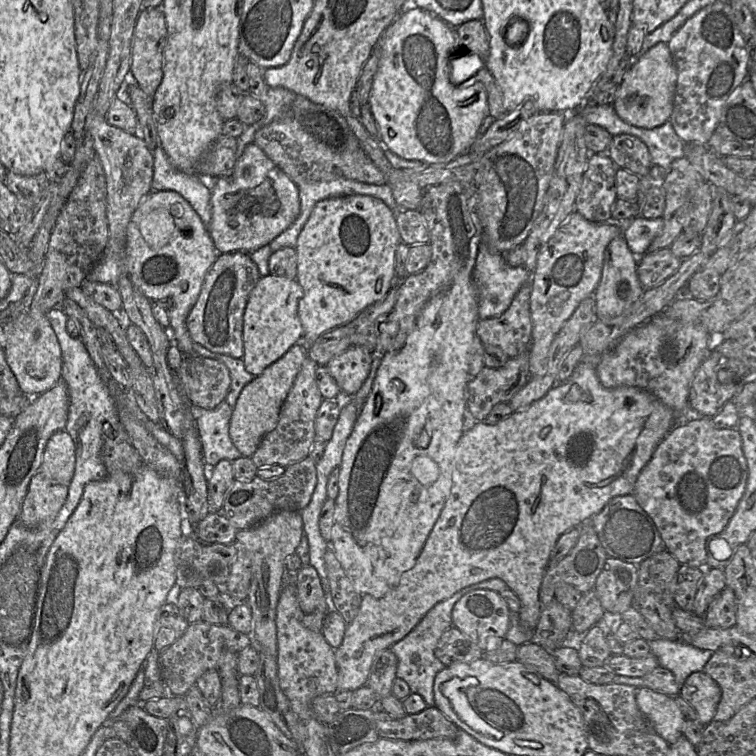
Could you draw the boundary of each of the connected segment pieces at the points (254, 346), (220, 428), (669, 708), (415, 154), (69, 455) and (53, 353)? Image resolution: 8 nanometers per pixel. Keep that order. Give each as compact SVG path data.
M274 274L260 277L249 295L244 312L243 361L249 373L260 375L267 366L303 340L303 327L298 314L298 304L302 297L303 289L296 279Z
M226 400L213 409L191 404L190 409L197 422L205 464L209 469L222 459L233 461L242 456L229 434L233 408Z
M640 687L636 693L636 702L656 733L669 745L674 744L682 735L685 720L675 698Z
M408 4L383 32L376 48L379 60L369 106L379 129L381 143L400 158L427 164L447 164L467 152L479 137L480 126L488 115L488 98L481 82L471 86L454 83L456 77L462 77L461 67L466 65L457 63L452 73L450 60L455 50L466 55L459 45L456 29L431 12Z
M65 430L54 433L48 440L39 472L55 482L68 486L75 469L75 444Z
M23 313L2 325L1 337L7 363L24 394L38 396L62 379L61 348L47 316L34 319L27 313Z

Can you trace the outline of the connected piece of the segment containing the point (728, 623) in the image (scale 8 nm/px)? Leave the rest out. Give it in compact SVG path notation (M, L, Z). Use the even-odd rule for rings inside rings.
M725 587L712 601L704 614L707 628L729 628L736 625L736 598L732 589Z

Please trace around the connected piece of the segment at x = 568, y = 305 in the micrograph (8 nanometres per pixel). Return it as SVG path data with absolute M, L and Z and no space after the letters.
M574 210L539 253L531 276L532 338L528 350L530 377L542 372L555 336L580 302L593 296L601 279L604 252L609 243L622 234L623 226L611 220L593 223Z

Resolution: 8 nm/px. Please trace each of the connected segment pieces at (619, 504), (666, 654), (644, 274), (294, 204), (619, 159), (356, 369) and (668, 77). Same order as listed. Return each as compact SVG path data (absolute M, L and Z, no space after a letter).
M632 494L614 497L596 514L591 523L608 558L639 565L665 549L663 540L651 517Z
M655 639L649 642L651 653L657 658L659 666L671 671L679 687L682 687L686 678L694 672L703 672L713 652L703 650L680 640Z
M669 247L655 252L646 252L639 257L637 275L644 289L662 284L680 267L682 260L676 257Z
M249 143L229 175L207 180L211 186L208 231L219 253L253 252L289 228L300 212L297 185L255 143Z
M621 134L613 137L606 153L618 168L639 177L650 174L652 162L648 147L636 136Z
M351 346L326 365L341 390L343 398L351 398L368 377L374 353L360 346Z
M658 42L634 59L615 94L612 106L626 123L638 128L653 129L670 119L674 106L678 72L668 43Z

